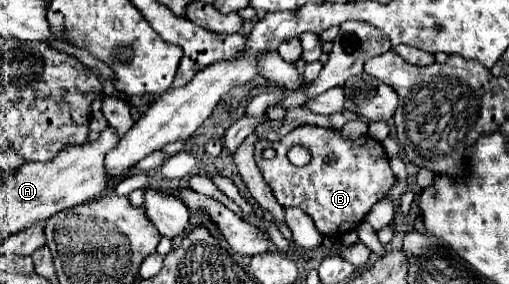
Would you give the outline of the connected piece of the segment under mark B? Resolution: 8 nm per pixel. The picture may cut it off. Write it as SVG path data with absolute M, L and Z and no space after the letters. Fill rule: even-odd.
M298 126L284 136L280 142L258 140L254 144L254 158L266 184L272 188L280 206L296 206L304 210L316 224L318 232L328 238L338 238L350 230L354 230L370 212L370 208L380 202L390 186L396 182L388 156L378 140L372 136L360 136L356 140L344 138L340 130L322 128L322 126ZM302 144L310 150L312 162L304 168L296 168L286 158L286 152L294 146ZM264 148L274 148L276 158L262 158Z

